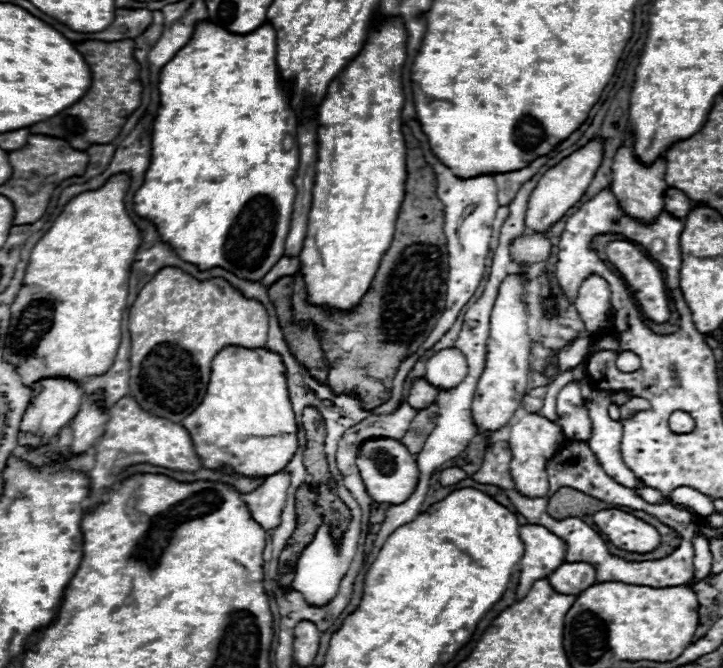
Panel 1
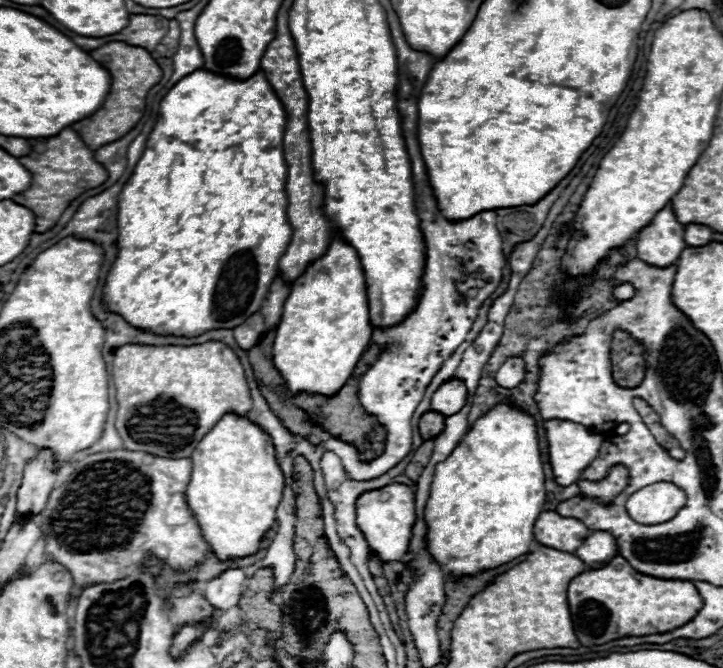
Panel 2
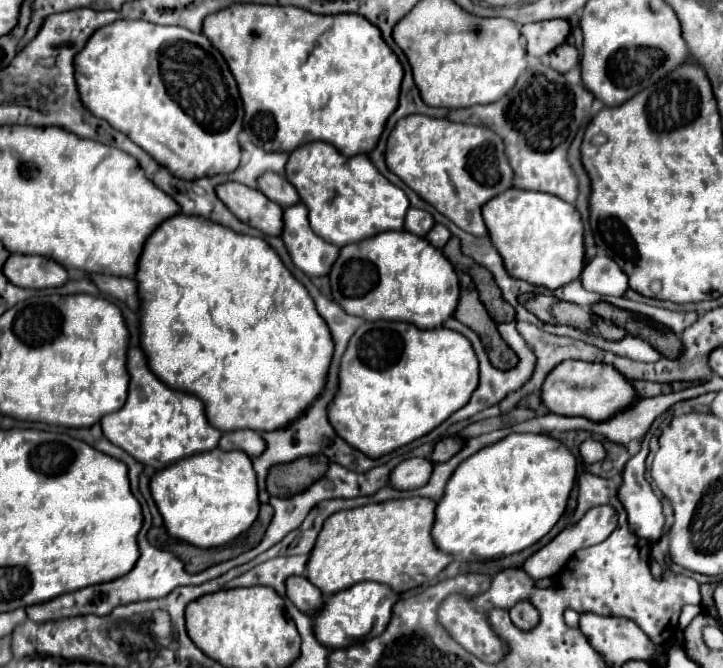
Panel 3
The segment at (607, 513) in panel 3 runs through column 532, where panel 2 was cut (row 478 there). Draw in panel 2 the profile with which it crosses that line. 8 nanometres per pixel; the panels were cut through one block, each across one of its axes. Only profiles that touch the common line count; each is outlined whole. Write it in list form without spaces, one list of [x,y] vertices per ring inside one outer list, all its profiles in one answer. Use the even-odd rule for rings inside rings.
[[[546,420],[544,422],[546,430],[546,440],[548,440],[548,456],[550,456],[550,466],[554,472],[554,480],[560,486],[570,486],[578,482],[582,470],[590,466],[590,462],[598,456],[602,444],[602,436],[592,434],[586,426],[568,422],[568,420]]]

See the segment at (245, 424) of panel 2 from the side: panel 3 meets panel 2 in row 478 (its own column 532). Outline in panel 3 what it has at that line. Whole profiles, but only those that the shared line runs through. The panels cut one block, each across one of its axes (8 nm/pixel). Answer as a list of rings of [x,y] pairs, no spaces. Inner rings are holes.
[[[512,188],[490,198],[482,208],[482,216],[492,244],[504,258],[504,268],[514,278],[554,290],[572,282],[582,272],[584,226],[572,204],[546,192]]]

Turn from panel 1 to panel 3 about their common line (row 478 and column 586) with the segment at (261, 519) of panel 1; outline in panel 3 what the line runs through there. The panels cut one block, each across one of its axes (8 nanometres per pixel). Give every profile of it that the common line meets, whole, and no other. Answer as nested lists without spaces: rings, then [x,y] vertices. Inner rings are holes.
[[[602,250],[590,262],[586,262],[580,280],[586,290],[604,296],[624,296],[628,290],[628,276]]]

